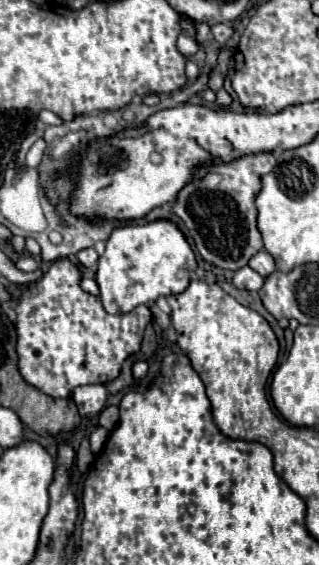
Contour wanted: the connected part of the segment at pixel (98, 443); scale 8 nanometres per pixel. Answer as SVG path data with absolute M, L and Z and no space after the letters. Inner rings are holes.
M95 426L92 432L89 434L89 441L91 450L95 457L98 456L100 451L104 448L104 443L108 440L110 433L101 426Z

